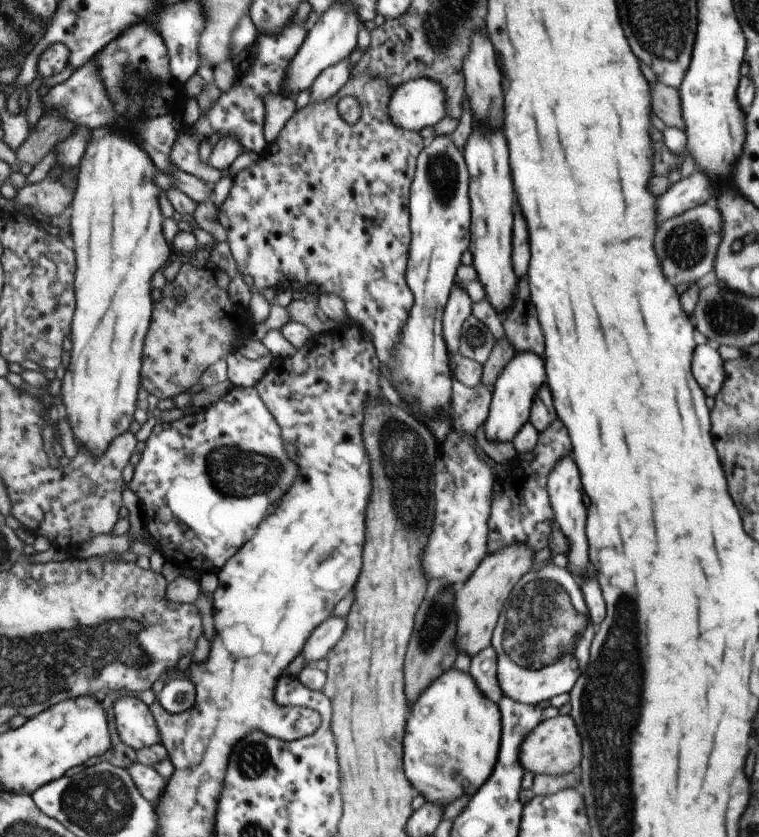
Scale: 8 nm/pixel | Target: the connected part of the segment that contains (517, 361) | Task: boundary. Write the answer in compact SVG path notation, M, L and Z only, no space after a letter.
M516 352L515 356L504 366L499 378L491 389L491 404L484 430L488 440L511 442L520 428L529 422L531 407L538 390L546 380L544 362L534 352Z

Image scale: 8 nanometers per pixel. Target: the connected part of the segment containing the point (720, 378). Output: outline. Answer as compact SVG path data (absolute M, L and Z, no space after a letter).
M698 344L692 356L692 374L706 396L716 396L725 382L724 361L712 344Z

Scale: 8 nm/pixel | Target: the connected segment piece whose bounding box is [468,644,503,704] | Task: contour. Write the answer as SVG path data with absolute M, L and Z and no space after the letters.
M492 644L471 657L468 673L473 677L478 689L489 698L498 703L503 696L497 678L497 655Z

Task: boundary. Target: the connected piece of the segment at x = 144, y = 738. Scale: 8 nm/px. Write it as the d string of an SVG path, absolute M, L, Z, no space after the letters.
M122 696L114 704L114 718L120 741L134 751L161 743L156 718L142 700Z

